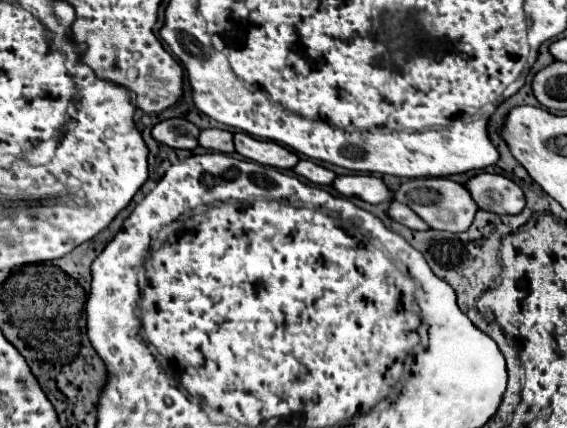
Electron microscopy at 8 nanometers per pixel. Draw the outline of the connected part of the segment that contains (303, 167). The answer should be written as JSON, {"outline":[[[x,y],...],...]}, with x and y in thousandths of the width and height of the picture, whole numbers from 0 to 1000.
{"outline":[[[543,369],[529,374],[529,379],[522,383],[519,402],[522,402],[526,411],[536,411],[540,421],[547,421],[547,425],[554,425],[554,430],[586,430],[586,425],[593,421],[593,407],[589,407],[586,397],[571,393],[568,383],[557,383],[557,379],[543,374]]]}

